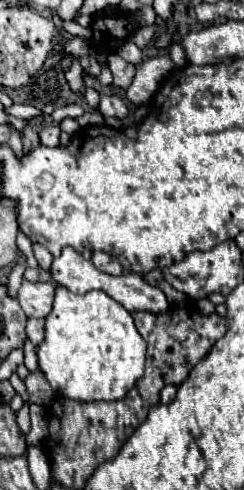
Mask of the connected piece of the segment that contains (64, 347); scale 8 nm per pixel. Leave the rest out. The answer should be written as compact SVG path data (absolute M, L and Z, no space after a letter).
M58 286L52 312L46 318L46 340L38 346L40 370L48 378L52 390L60 396L94 402L94 400L120 400L128 390L136 386L136 382L144 376L144 358L146 358L146 342L138 334L132 314L112 300L102 290L90 290L86 294L72 294L70 290Z

